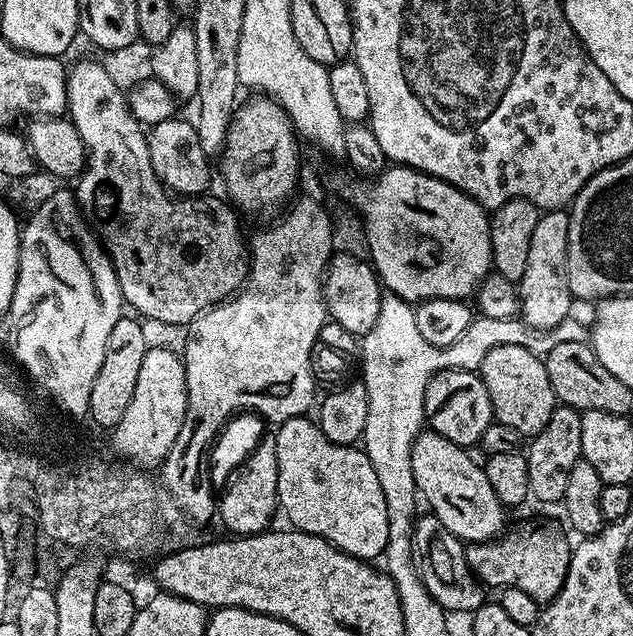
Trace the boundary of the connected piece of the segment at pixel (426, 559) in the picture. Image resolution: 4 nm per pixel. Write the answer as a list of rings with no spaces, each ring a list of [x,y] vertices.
[[[433,516],[419,517],[414,527],[414,553],[420,563],[420,573],[428,592],[442,605],[447,612],[459,610],[466,616],[473,615],[484,605],[487,605],[487,587],[478,581],[478,577],[470,571],[466,559],[466,546],[459,539],[449,534],[438,519]]]

